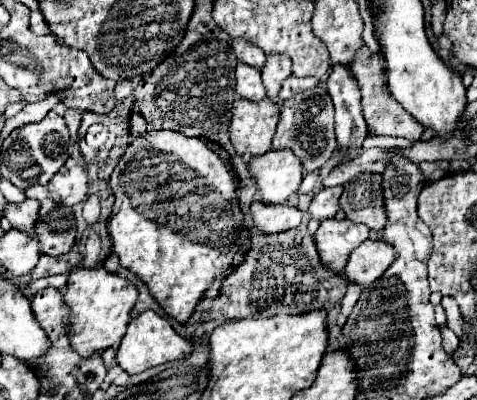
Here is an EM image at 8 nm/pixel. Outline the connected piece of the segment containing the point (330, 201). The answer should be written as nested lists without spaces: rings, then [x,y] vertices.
[[[326,187],[320,193],[316,193],[310,207],[308,207],[310,217],[318,219],[318,221],[334,217],[336,211],[338,211],[340,193],[342,193],[342,187]]]

